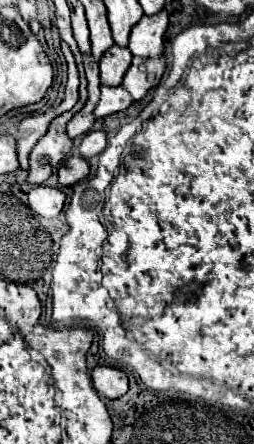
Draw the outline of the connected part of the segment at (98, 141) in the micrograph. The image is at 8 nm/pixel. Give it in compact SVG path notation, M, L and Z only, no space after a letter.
M90 131L82 139L82 143L78 147L78 155L88 161L90 157L102 153L104 147L106 147L106 133L104 131Z

